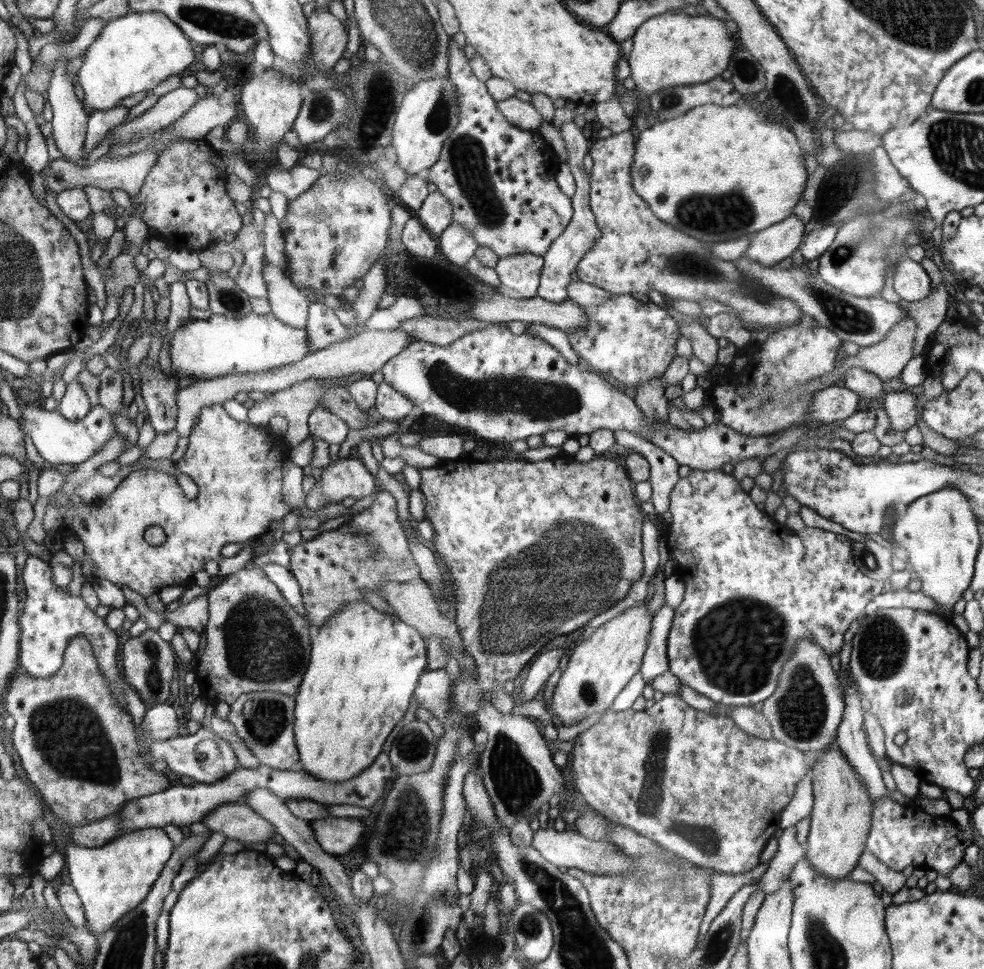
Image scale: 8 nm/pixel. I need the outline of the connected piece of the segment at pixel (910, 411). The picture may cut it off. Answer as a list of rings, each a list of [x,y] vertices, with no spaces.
[[[910,391],[886,393],[883,408],[894,430],[906,432],[917,424],[919,413],[916,399]]]

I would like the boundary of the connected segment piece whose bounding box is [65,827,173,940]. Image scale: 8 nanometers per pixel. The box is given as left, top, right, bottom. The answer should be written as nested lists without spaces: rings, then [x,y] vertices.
[[[162,827],[124,832],[100,848],[66,846],[66,866],[72,886],[86,908],[86,927],[98,940],[120,918],[136,908],[160,876],[173,853],[172,840]]]

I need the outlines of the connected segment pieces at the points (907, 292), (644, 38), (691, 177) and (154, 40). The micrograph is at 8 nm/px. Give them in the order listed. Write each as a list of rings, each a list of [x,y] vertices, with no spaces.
[[[908,257],[899,260],[893,279],[895,291],[906,302],[924,300],[933,291],[931,278],[925,269]]]
[[[662,13],[643,22],[631,36],[632,50],[628,56],[631,77],[636,83],[636,92],[642,90],[649,96],[668,87],[705,83],[720,76],[728,68],[733,53],[740,48],[736,36],[732,36],[725,22],[710,14],[693,16],[688,13]]]
[[[753,100],[740,101],[740,106],[738,104],[734,104],[734,106],[704,104],[704,106],[692,108],[684,116],[678,116],[674,120],[664,120],[664,122],[658,122],[658,124],[650,126],[648,130],[638,134],[638,140],[635,143],[634,164],[632,164],[631,174],[632,187],[662,222],[668,222],[670,226],[678,228],[680,232],[686,232],[688,236],[693,236],[706,243],[733,241],[743,236],[754,234],[763,228],[768,228],[772,224],[784,220],[787,216],[793,214],[793,209],[803,197],[809,174],[806,174],[804,156],[802,156],[802,150],[796,144],[796,136],[786,126],[780,126],[780,124],[772,122],[770,118],[764,115],[765,112],[760,108],[760,103]]]
[[[131,10],[125,16],[105,23],[102,32],[87,48],[83,63],[78,71],[76,86],[82,101],[91,110],[106,110],[116,103],[138,92],[152,90],[172,74],[179,75],[194,62],[191,40],[166,15],[158,11],[136,12]]]

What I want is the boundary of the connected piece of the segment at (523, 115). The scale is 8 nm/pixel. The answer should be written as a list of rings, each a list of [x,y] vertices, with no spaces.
[[[517,97],[501,100],[496,103],[498,110],[505,116],[506,121],[526,131],[536,131],[544,123],[542,115],[532,103],[522,101]]]

